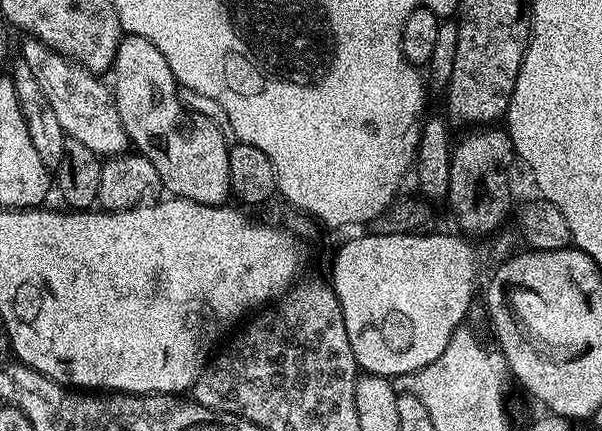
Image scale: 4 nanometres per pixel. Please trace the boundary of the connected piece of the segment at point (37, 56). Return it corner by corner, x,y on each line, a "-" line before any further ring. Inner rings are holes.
31,36
23,40
25,42
20,46
24,53
23,65
28,66
30,72
34,72
34,80
38,80
38,88
42,88
46,100
50,100
65,135
86,144
90,152
99,154
104,160
125,153
130,143
113,91
109,87
107,90
97,75
91,74
87,68
70,61
56,50
51,50
45,42

